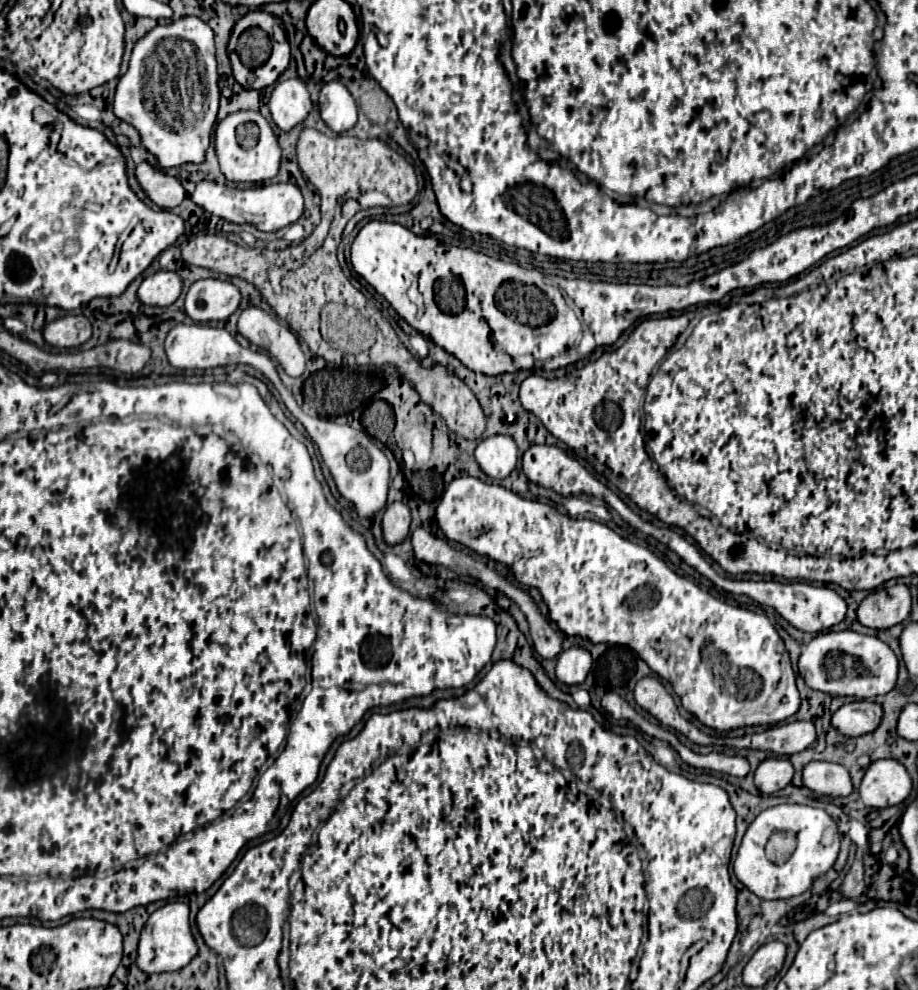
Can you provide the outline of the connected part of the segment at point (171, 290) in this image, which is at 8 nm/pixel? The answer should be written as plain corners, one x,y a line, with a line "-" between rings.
159,270
145,278
137,290
137,298
145,306
169,306
181,294
181,278
175,272

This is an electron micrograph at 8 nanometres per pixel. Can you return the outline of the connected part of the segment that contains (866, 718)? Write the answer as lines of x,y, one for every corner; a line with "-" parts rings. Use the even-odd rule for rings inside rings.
861,700
861,702
851,702
841,706
833,714
831,726
847,738
857,738
877,730
881,718
883,718
883,708
877,702

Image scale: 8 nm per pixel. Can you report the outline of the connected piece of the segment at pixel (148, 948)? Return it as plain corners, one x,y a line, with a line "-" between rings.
171,902
155,910
149,916
147,924
143,926
141,940
139,940
137,966
147,974
175,972
175,970
185,968
197,956
197,952
199,948
195,944
195,938
191,934
191,924
189,924
189,906
181,902

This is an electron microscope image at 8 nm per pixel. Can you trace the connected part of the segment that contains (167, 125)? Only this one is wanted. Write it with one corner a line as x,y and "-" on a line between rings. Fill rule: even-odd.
185,16
177,22
155,26
135,44
129,60
129,68
119,78
113,110
119,120
129,122
139,132
141,146
159,160
161,168
173,168
189,162
201,164
205,162
205,152
209,148
213,124
217,120
217,110
219,110
221,92
219,92
217,80
219,80
219,74
215,64
213,30
205,22
201,22
197,16
-
185,44
187,44
187,50
189,50
189,44
193,46
197,54
197,62
201,62
199,80
203,86
203,98
191,98
191,92
189,92
189,98
179,96
179,92
177,92
177,98
167,98
169,68
165,62
165,54
167,50
185,50
183,48

